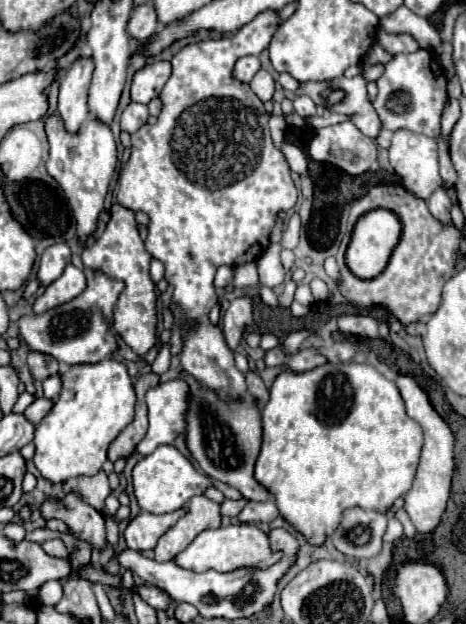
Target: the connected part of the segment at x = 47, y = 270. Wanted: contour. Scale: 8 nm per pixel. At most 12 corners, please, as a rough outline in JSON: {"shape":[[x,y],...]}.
{"shape":[[65,242],[49,246],[39,262],[37,278],[51,284],[71,262]]}

